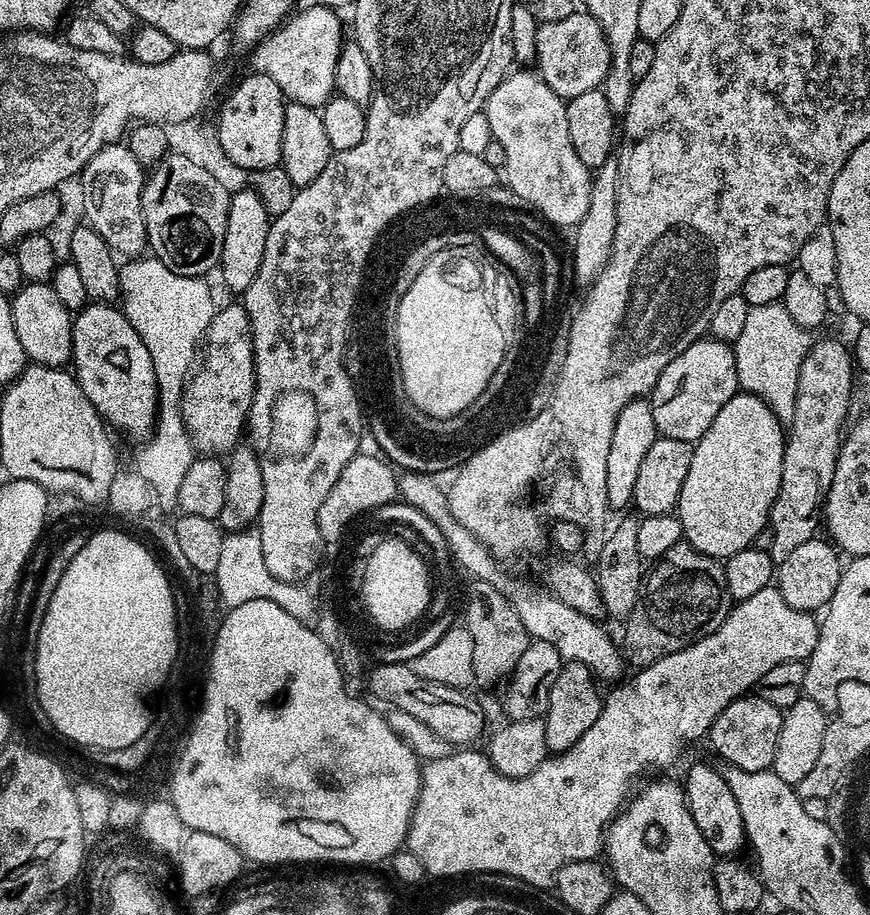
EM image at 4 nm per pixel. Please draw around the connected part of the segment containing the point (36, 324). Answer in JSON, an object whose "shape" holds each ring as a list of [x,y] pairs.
{"shape":[[[28,282],[19,292],[11,297],[14,314],[14,330],[18,330],[18,339],[22,342],[22,350],[33,364],[41,364],[47,368],[64,368],[72,359],[72,321],[73,313],[62,306],[62,298],[54,294],[51,283]]]}

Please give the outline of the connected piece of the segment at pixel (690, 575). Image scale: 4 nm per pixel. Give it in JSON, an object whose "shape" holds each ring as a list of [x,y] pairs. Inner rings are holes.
{"shape":[[[681,542],[674,545],[653,568],[656,569],[653,572],[651,569],[643,581],[639,602],[623,621],[622,655],[629,665],[636,664],[637,669],[658,662],[658,658],[666,658],[666,654],[689,648],[694,642],[706,638],[706,634],[714,634],[714,630],[718,630],[718,626],[722,626],[728,617],[730,607],[724,566],[717,557],[702,554],[686,542]]]}

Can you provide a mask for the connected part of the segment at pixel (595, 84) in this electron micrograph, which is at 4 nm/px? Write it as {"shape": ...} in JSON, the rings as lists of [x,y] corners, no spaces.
{"shape":[[[577,10],[559,22],[542,22],[536,29],[535,48],[538,74],[550,86],[550,90],[566,102],[586,94],[588,90],[600,88],[609,74],[612,51],[609,50],[601,24],[586,10]]]}

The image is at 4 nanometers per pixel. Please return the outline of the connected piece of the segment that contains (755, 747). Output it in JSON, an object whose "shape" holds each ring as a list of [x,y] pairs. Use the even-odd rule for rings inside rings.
{"shape":[[[755,694],[740,696],[734,702],[730,702],[730,706],[726,706],[726,710],[722,710],[722,714],[718,714],[718,718],[714,718],[712,727],[708,729],[706,737],[707,743],[712,743],[712,748],[727,762],[731,767],[738,770],[769,770],[774,762],[774,750],[778,750],[778,734],[782,731],[782,718],[784,713],[778,706],[770,706],[770,702],[766,702],[766,698]]]}

